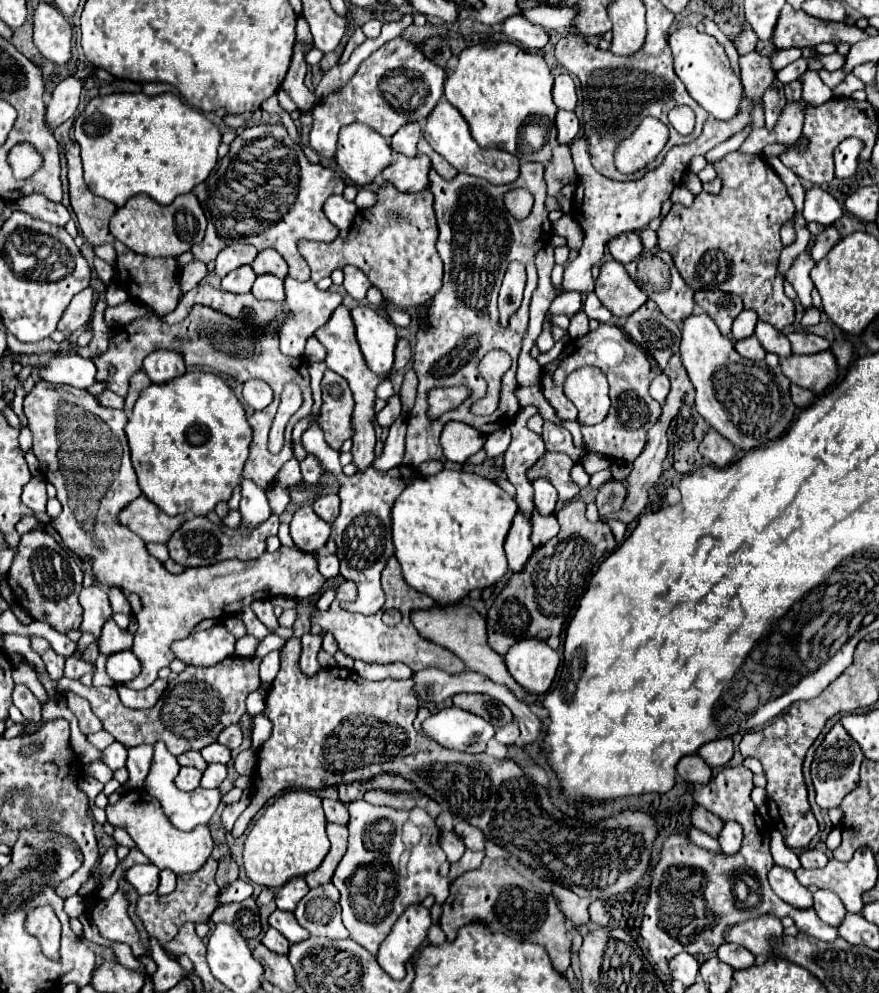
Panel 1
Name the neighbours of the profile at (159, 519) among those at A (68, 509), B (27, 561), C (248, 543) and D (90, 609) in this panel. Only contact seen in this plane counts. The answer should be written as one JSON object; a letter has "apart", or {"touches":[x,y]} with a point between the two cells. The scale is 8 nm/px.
{"A":{"touches":[128,526]},"B":"apart","C":{"touches":[177,529]},"D":"apart"}

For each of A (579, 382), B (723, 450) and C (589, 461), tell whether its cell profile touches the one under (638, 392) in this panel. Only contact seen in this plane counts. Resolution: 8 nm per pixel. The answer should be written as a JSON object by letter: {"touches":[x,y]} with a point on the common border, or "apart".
{"A":{"touches":[575,405]},"B":"apart","C":{"touches":[602,454]}}

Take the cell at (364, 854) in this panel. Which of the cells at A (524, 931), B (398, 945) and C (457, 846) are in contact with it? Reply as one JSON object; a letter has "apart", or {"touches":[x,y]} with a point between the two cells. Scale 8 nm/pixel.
{"A":{"touches":[448,892]},"B":{"touches":[393,925]},"C":{"touches":[441,846]}}

